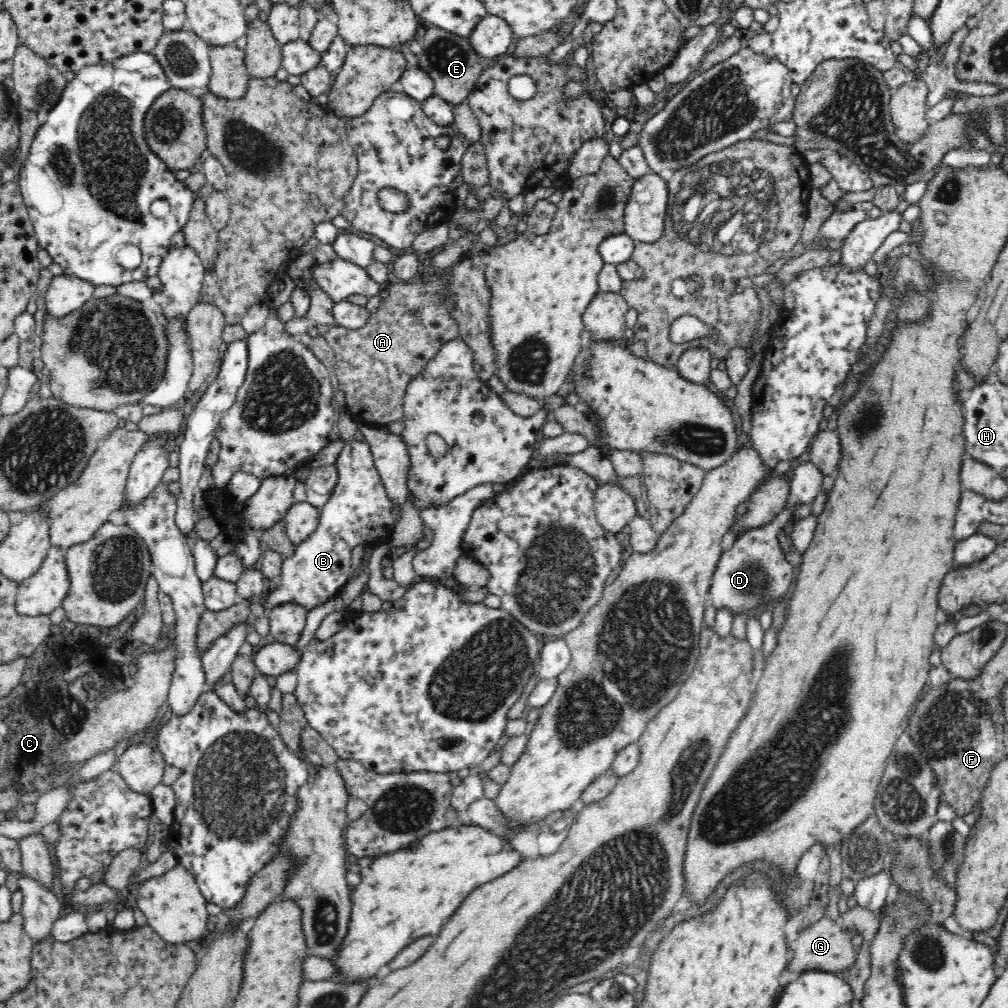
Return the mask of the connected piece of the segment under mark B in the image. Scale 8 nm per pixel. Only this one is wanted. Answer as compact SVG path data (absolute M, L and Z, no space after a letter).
M346 441L335 467L337 482L328 502L318 508L316 531L296 545L290 556L283 558L280 584L261 599L265 616L275 606L284 603L296 603L311 609L334 598L350 580L352 550L356 546L374 548L374 545L388 544L390 533L401 520L402 506L390 500L366 442Z

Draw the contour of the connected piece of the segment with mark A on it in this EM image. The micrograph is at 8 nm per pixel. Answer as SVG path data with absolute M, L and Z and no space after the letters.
M438 271L428 278L421 278L416 284L400 282L391 286L384 295L383 305L369 316L367 323L359 329L346 327L329 327L322 330L322 335L334 349L335 372L338 389L346 395L347 413L356 423L370 426L387 426L389 423L400 421L404 417L404 398L409 383L424 370L428 360L432 360L438 350L449 340L456 339L458 325L450 315L452 305L440 305L442 292L448 285L440 281L442 272Z

